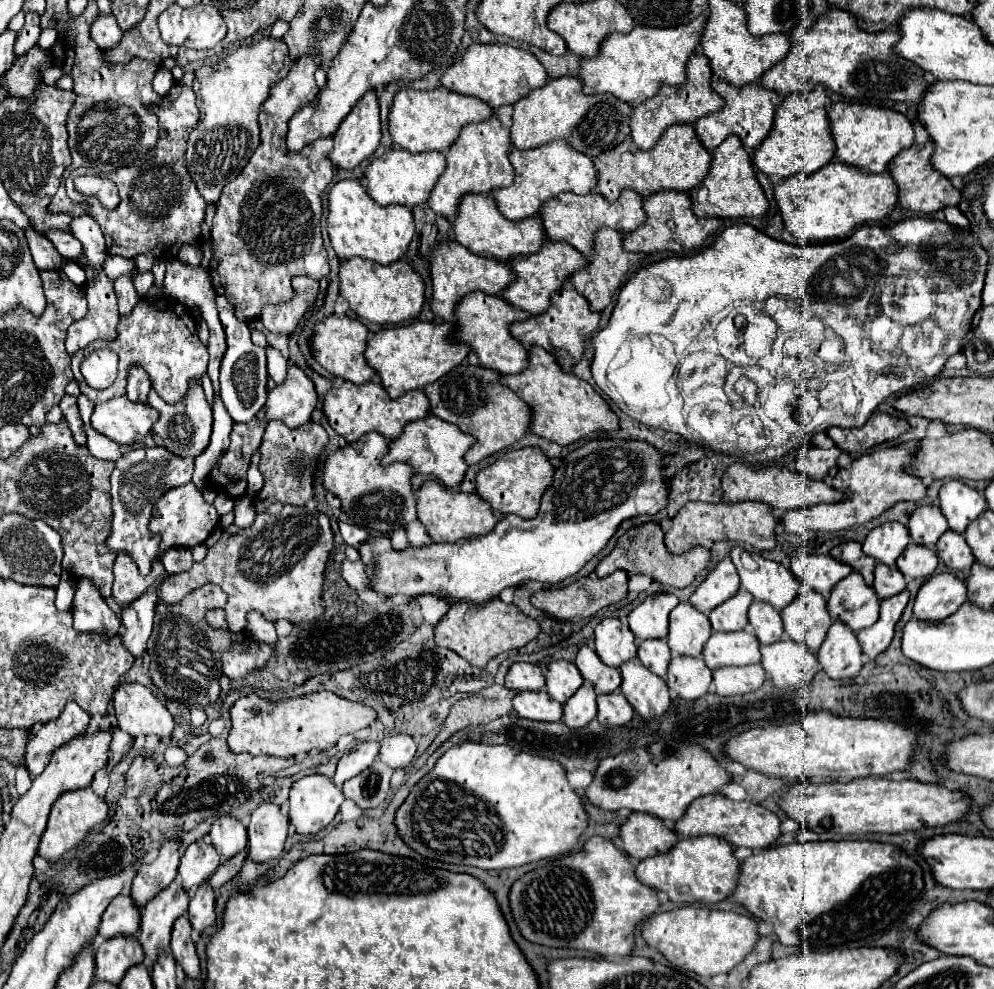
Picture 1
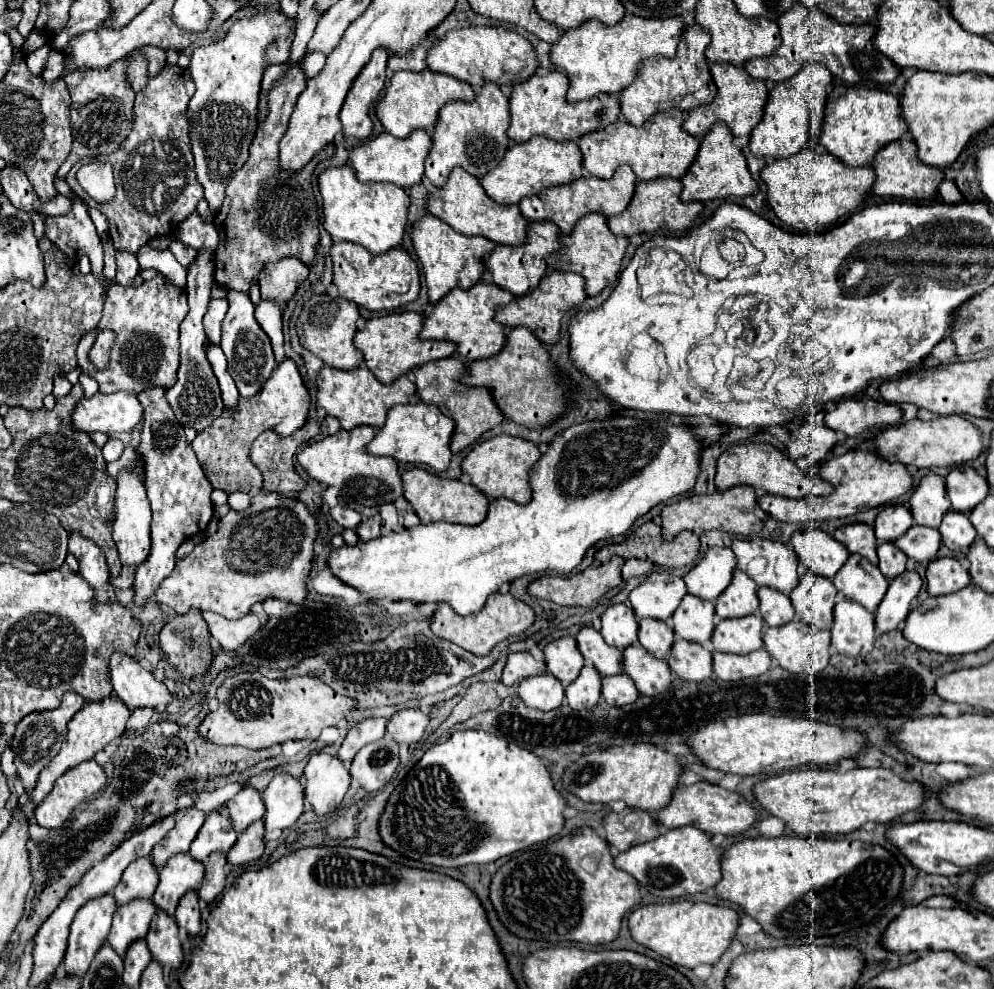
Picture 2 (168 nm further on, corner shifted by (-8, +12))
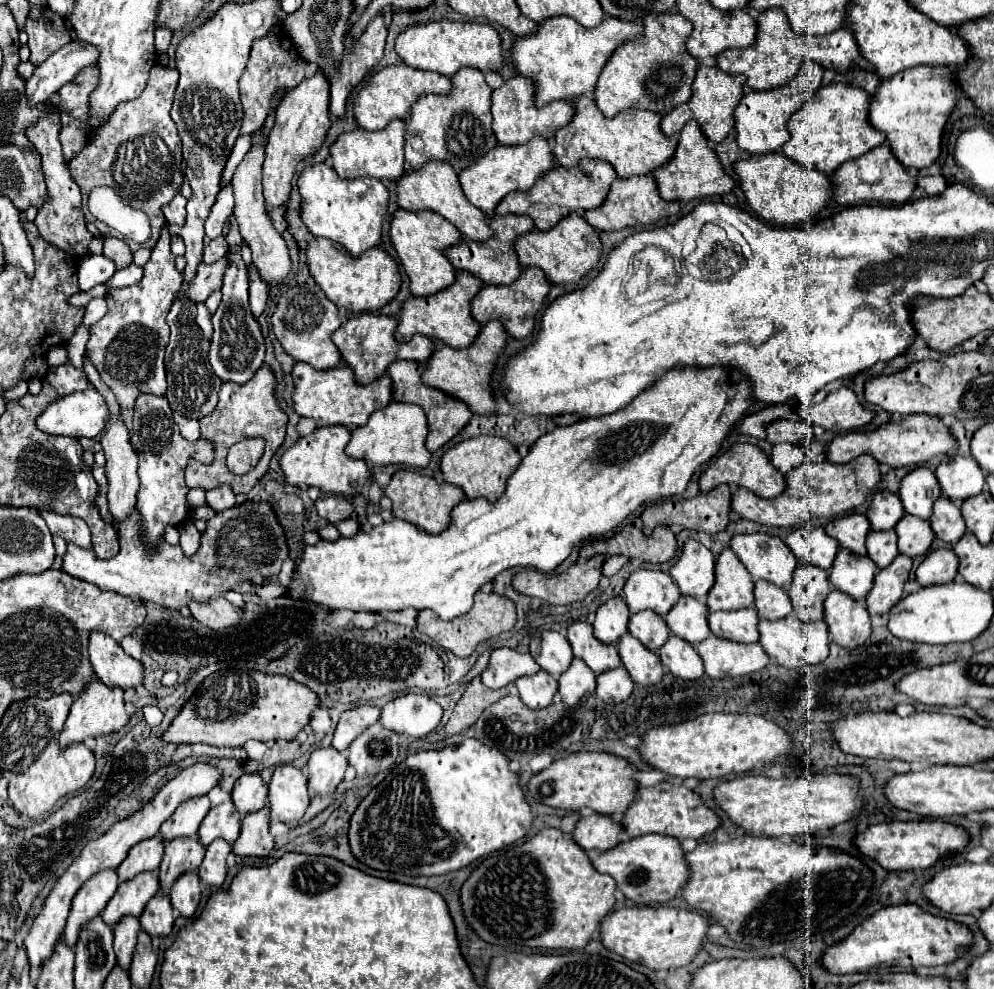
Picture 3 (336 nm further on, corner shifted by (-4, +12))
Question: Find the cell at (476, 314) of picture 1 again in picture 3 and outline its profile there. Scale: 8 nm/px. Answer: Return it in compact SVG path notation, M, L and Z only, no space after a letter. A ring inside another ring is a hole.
M458 272L456 282L444 290L440 290L432 296L422 296L422 298L410 296L402 304L394 338L398 342L408 342L418 332L428 338L436 336L438 340L444 340L444 344L448 344L452 348L468 346L476 338L476 332L480 330L480 326L470 316L470 300L476 296L476 292L480 288L482 288L482 280L476 280L476 276L472 276L468 272Z

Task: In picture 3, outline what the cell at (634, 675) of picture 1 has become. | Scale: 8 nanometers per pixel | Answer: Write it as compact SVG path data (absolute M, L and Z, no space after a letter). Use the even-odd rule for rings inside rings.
M630 632L620 636L618 652L620 652L620 658L622 658L630 678L636 684L648 686L648 684L660 682L662 664L660 664L658 654L644 648L644 644L640 644L640 640L636 640Z

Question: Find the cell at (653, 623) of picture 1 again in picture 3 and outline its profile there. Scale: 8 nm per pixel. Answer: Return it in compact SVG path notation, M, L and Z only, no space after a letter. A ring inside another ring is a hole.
M636 570L624 586L624 600L632 614L650 608L658 616L666 616L678 598L676 582L660 570Z

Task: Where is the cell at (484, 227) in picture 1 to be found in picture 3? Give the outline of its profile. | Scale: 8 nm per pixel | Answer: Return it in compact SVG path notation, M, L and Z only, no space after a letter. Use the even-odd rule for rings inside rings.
M428 160L422 168L404 172L396 180L396 202L400 208L406 210L432 210L440 216L444 216L452 226L458 228L458 232L474 242L488 240L492 236L492 230L486 226L486 214L482 214L476 206L472 206L460 188L460 182L456 180L456 172L448 162L440 160Z

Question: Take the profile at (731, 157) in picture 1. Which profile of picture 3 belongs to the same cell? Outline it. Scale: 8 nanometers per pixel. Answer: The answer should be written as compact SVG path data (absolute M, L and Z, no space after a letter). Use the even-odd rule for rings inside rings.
M696 122L684 124L678 136L676 154L662 164L660 168L652 170L650 176L656 180L658 194L662 200L694 200L694 198L708 198L716 194L726 194L734 188L734 180L724 174L716 152L708 146L708 140L704 140L700 128Z

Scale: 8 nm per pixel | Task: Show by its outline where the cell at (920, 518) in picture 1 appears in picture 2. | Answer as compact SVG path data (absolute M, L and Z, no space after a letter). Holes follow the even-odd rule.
M928 474L912 492L908 502L916 524L938 528L944 514L950 510L944 478L936 474Z

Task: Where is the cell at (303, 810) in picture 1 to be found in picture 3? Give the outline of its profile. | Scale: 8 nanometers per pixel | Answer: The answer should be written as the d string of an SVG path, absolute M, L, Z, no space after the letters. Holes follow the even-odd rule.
M316 748L308 760L308 786L316 794L332 794L346 772L346 756L334 748Z

